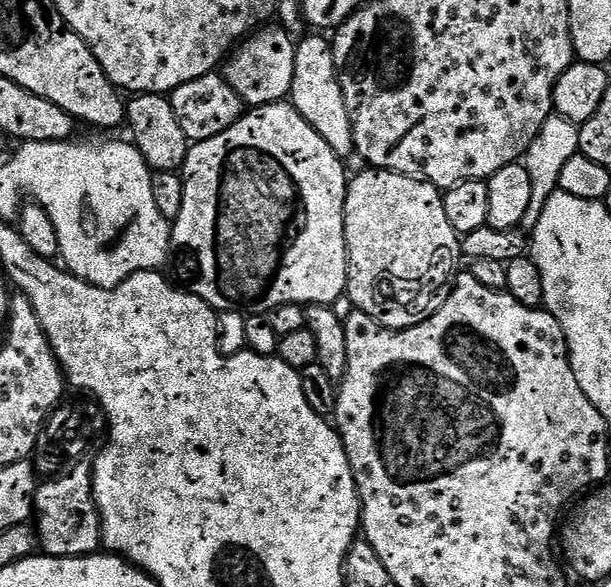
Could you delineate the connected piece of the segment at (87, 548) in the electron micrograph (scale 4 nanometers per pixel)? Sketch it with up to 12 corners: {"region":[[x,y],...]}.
{"region":[[80,460],[38,483],[37,546],[48,558],[96,553],[103,525]]}

